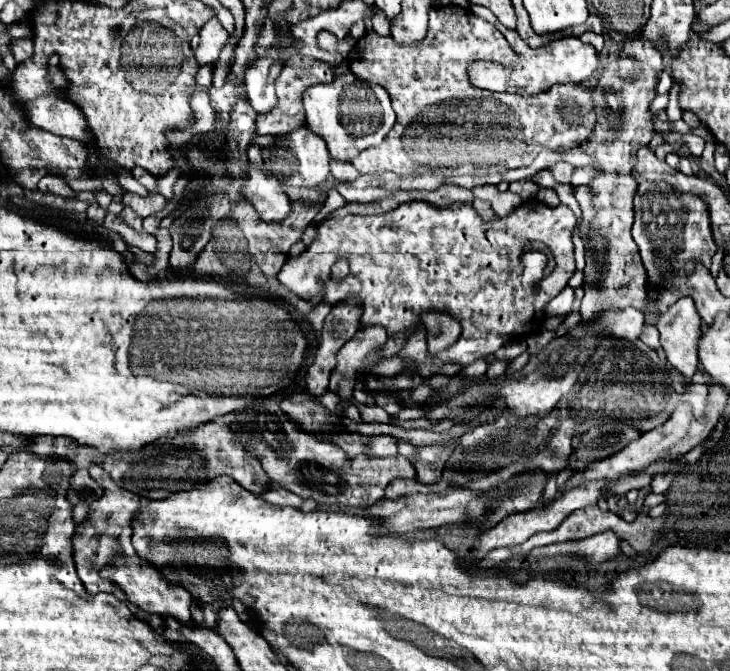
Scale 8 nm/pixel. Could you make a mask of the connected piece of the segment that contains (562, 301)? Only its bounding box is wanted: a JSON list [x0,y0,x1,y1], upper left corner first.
[547,286,575,316]

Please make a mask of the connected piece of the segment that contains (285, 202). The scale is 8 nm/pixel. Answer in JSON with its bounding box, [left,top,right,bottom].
[243,166,293,222]

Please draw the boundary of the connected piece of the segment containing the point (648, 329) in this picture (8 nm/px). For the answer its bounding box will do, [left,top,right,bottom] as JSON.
[641,324,661,352]

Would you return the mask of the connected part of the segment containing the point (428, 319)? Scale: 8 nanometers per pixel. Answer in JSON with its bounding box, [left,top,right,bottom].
[421,313,459,354]

